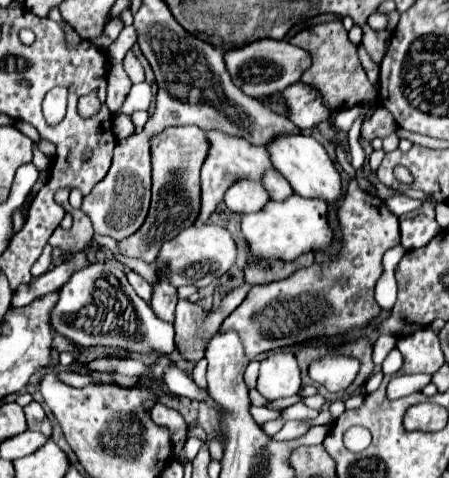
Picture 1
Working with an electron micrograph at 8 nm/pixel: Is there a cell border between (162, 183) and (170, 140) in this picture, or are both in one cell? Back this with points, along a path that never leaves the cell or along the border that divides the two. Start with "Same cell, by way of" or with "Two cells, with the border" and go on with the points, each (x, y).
Same cell, by way of (164, 162)

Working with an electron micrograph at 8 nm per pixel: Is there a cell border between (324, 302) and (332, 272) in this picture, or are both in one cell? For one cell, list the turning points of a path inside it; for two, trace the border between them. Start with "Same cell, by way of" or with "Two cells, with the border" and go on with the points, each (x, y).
Same cell, by way of (326, 288)

